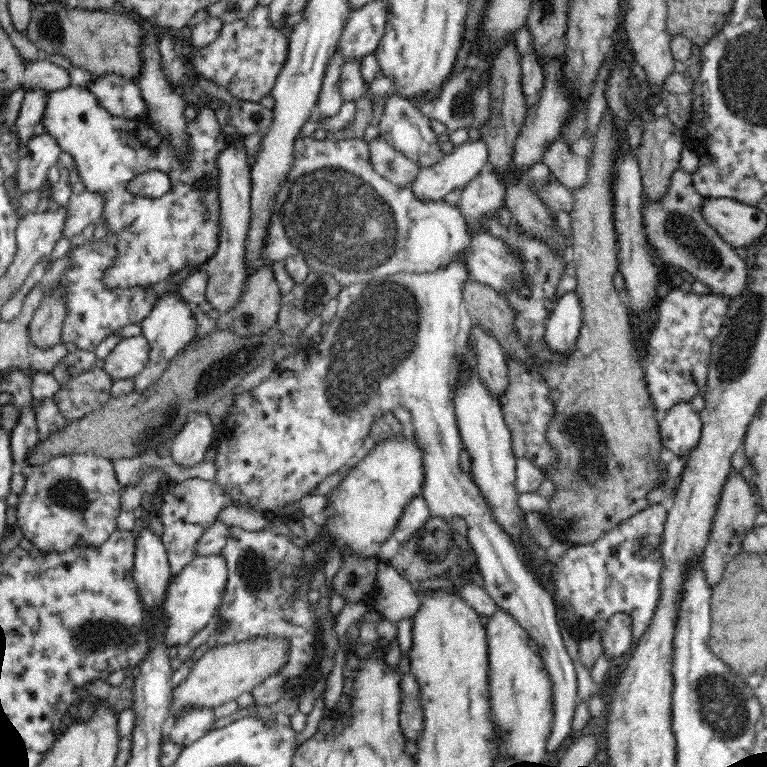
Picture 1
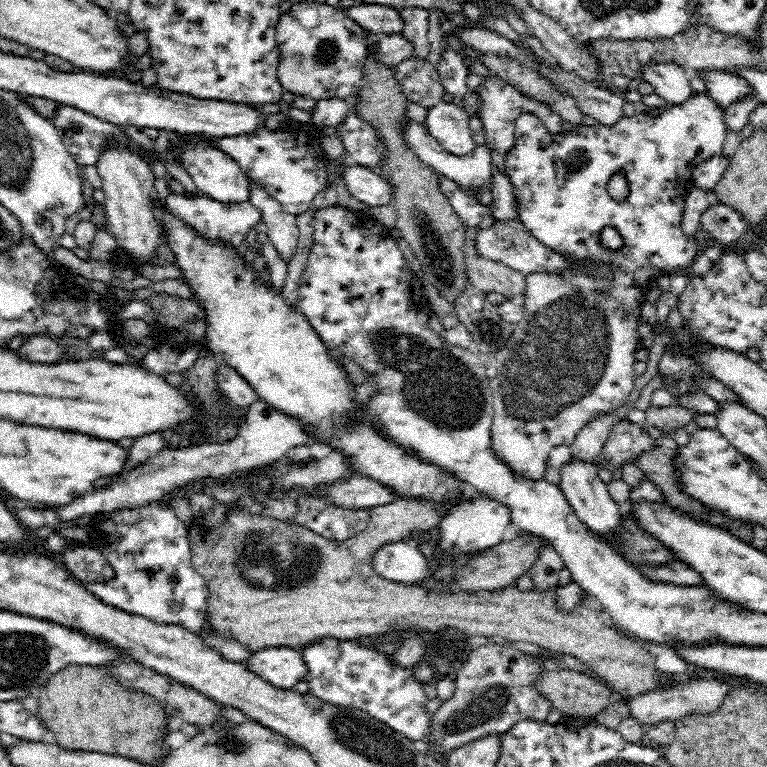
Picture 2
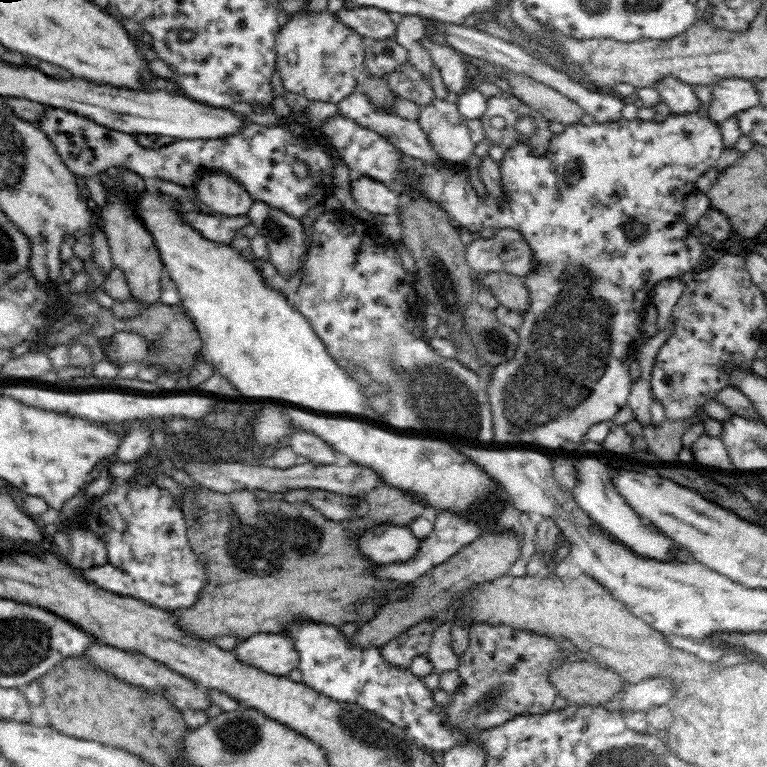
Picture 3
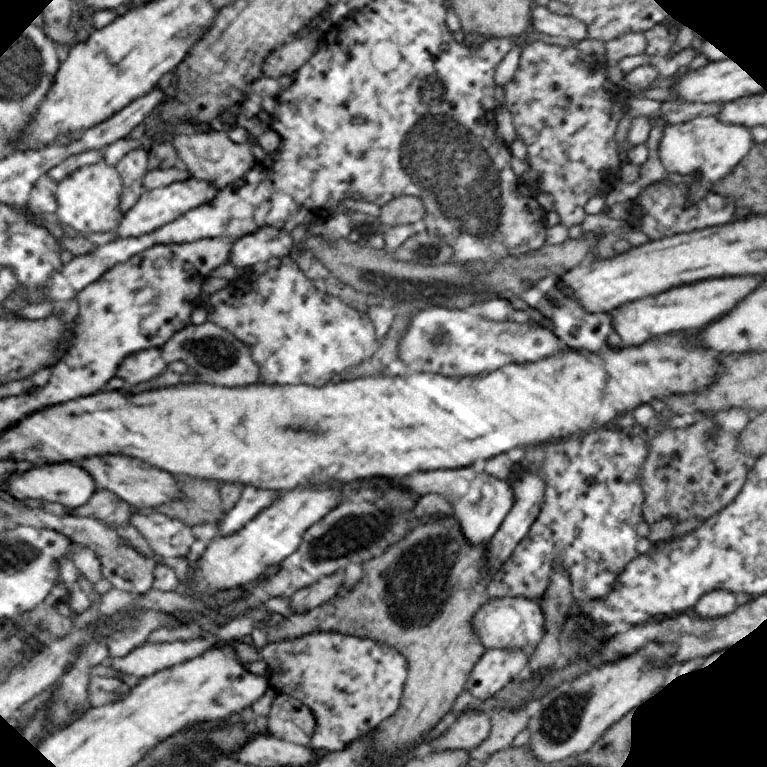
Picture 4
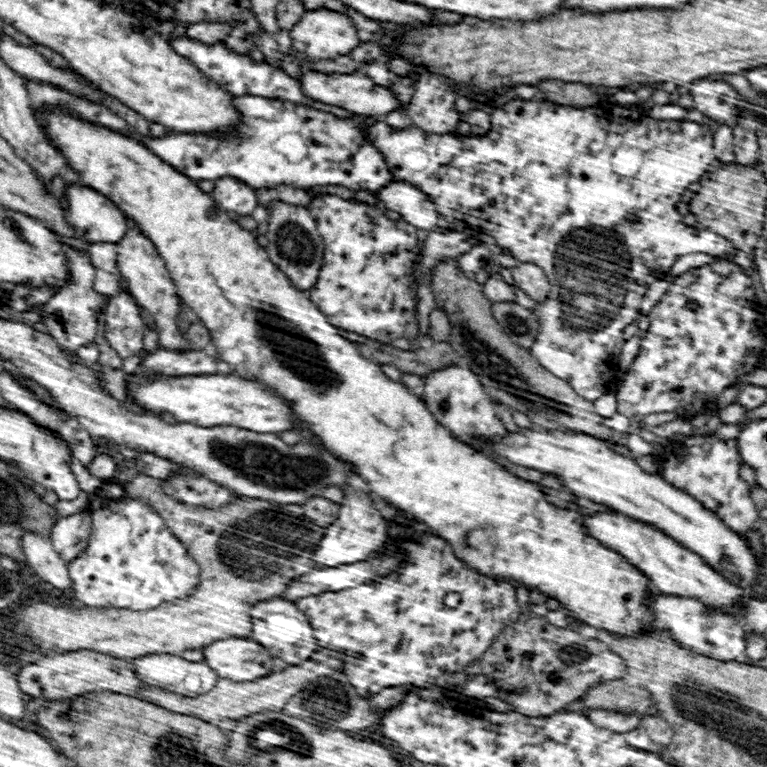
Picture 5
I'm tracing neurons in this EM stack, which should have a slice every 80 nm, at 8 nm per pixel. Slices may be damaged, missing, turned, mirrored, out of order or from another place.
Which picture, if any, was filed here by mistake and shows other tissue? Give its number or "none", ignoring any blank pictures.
none

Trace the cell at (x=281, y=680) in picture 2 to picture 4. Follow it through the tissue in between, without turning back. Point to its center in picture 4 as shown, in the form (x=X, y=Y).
(x=498, y=667)

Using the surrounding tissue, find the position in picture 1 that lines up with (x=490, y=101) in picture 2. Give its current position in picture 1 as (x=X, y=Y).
(x=87, y=326)

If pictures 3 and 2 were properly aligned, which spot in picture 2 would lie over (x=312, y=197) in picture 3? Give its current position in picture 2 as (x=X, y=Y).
(x=313, y=189)

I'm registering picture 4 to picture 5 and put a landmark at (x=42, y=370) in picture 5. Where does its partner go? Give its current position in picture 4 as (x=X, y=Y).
(x=142, y=626)

